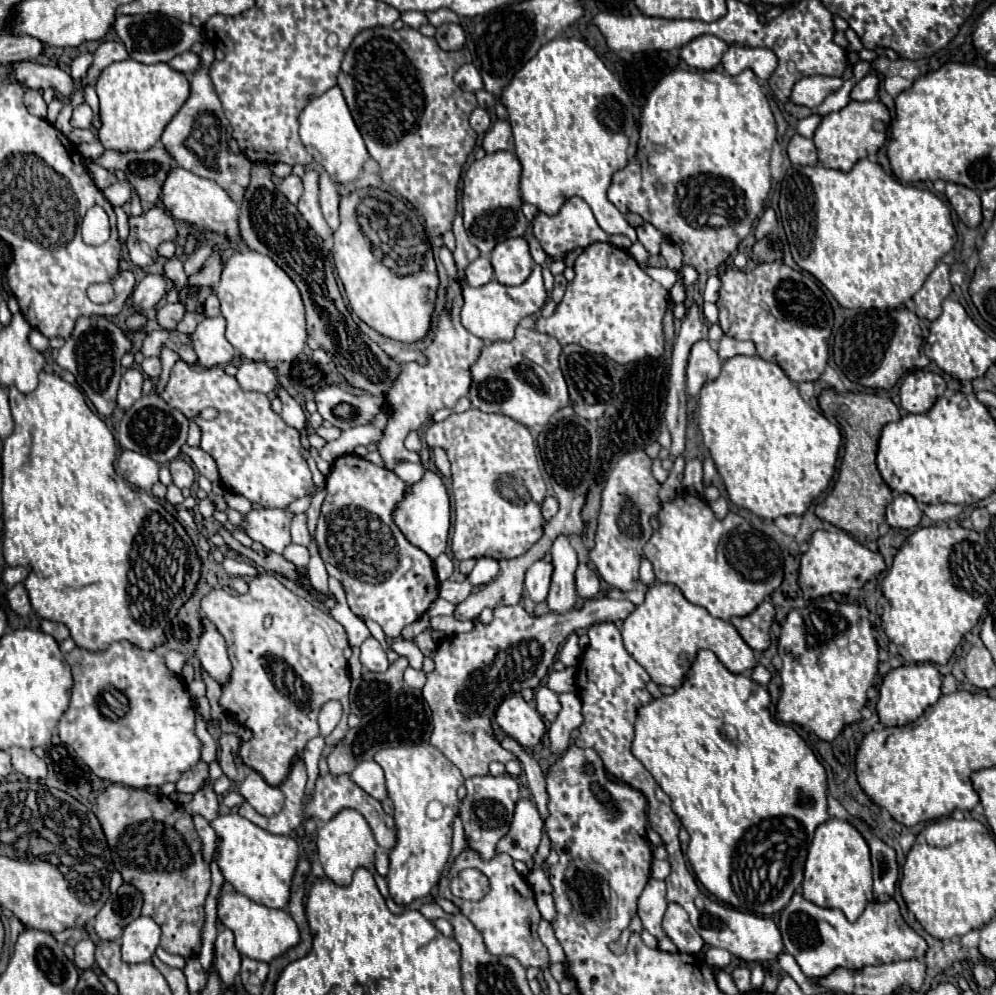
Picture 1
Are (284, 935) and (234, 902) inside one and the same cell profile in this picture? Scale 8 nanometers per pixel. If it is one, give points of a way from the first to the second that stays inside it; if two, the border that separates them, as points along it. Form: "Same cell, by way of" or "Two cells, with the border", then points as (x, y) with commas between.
Same cell, by way of (260, 926), (246, 907)

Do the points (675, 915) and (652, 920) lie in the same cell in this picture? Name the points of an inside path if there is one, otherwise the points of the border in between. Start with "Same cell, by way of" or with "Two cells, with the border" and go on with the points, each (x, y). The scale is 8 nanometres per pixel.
Two cells, with the border (669, 902), (661, 926), (664, 930), (664, 933), (672, 940), (672, 943), (674, 943), (674, 945), (678, 948), (678, 951)

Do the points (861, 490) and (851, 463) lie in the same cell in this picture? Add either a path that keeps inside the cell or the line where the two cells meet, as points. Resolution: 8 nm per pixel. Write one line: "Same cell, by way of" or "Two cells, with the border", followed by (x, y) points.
Same cell, by way of (866, 483)

